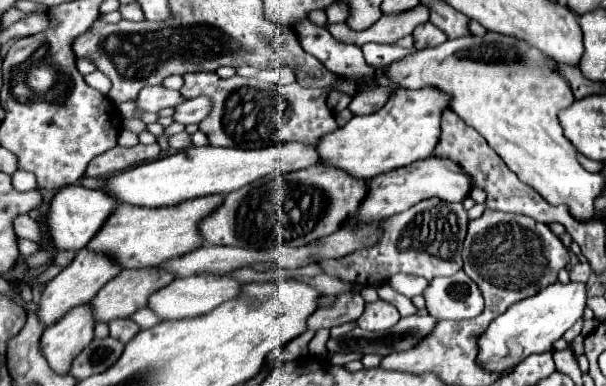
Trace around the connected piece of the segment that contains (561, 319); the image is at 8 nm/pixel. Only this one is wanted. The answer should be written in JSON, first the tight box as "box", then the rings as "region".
{"box":[479,282,587,370],"region":[[[555,282],[535,296],[513,304],[505,314],[497,316],[487,332],[479,338],[479,362],[487,370],[507,370],[515,368],[517,362],[525,360],[531,354],[539,354],[553,348],[553,342],[559,340],[581,316],[585,310],[587,294],[585,284]]]}

